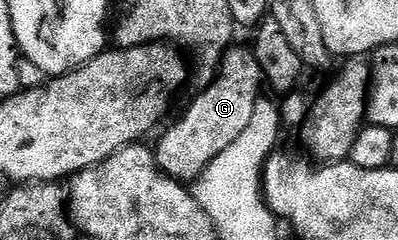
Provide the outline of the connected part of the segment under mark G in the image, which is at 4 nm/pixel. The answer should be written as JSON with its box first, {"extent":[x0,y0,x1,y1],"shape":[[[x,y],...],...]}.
{"extent":[154,46,265,180],"shape":[[[232,46],[218,64],[218,71],[219,76],[188,105],[187,112],[160,137],[159,144],[154,144],[155,164],[170,179],[198,180],[209,165],[209,161],[213,161],[213,157],[218,157],[220,153],[225,153],[225,149],[229,149],[229,145],[233,145],[233,141],[237,141],[237,137],[241,137],[241,133],[245,133],[249,120],[253,117],[253,108],[261,97],[259,86],[262,88],[265,83],[263,70],[257,61],[254,50],[250,46]]]}

